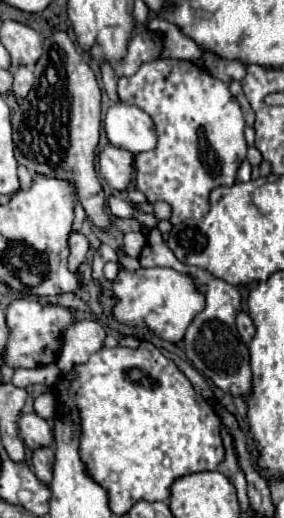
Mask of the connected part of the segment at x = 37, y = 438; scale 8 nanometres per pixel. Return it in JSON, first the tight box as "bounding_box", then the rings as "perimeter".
{"bounding_box":[17,413,53,449],"perimeter":[[[21,413],[17,419],[17,427],[19,427],[19,435],[21,435],[23,443],[29,449],[35,449],[41,445],[45,447],[45,445],[53,443],[51,425],[35,413]]]}

